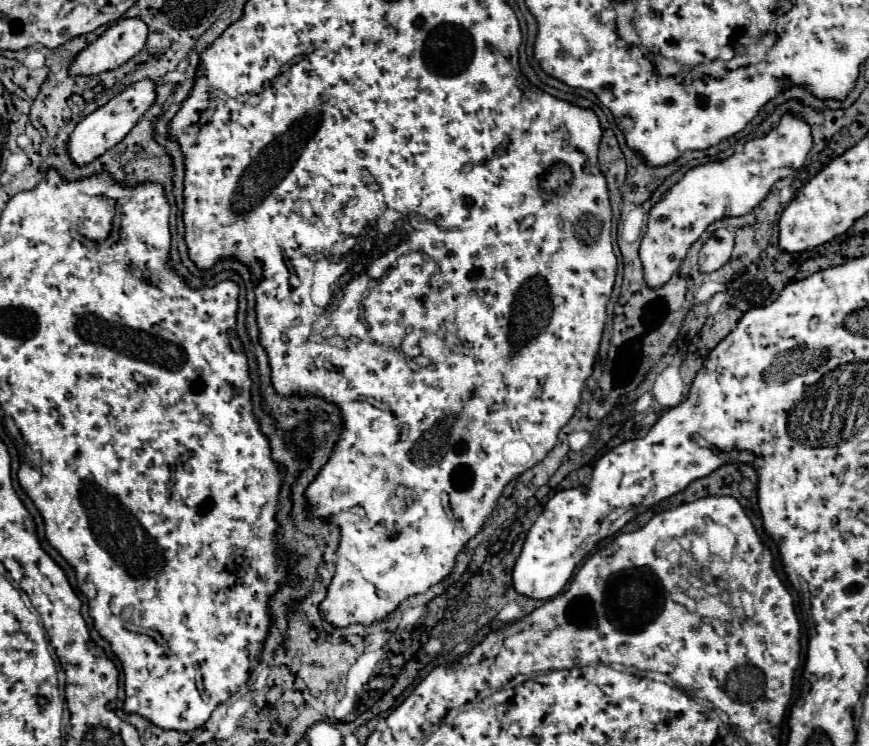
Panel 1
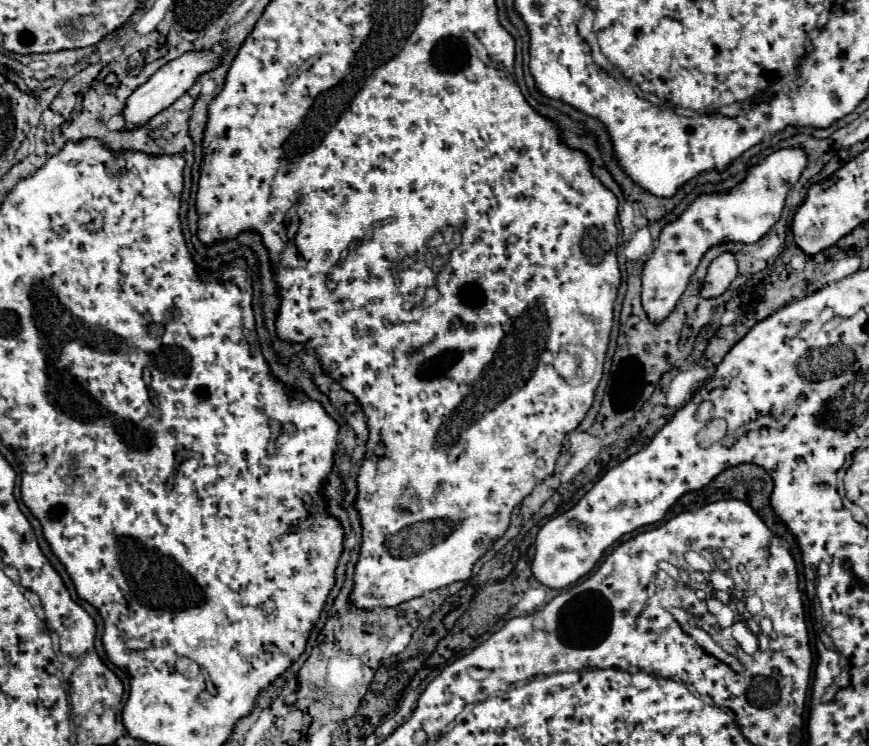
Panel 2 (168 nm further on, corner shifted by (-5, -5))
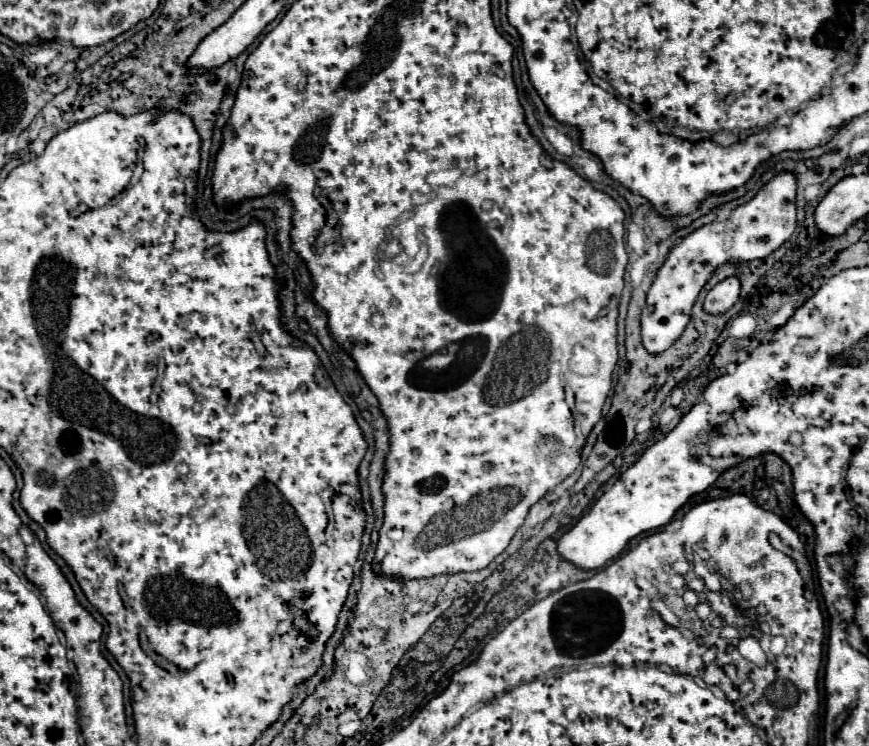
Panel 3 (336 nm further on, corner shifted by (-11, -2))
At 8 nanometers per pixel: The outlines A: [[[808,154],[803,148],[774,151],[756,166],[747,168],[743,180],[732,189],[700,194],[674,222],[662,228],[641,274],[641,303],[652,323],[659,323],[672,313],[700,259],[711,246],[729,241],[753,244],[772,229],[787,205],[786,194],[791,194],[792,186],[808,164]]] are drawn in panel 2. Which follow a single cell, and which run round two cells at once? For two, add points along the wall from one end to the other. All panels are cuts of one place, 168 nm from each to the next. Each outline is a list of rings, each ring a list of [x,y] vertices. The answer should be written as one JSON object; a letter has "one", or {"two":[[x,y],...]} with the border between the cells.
{"A":"one"}

